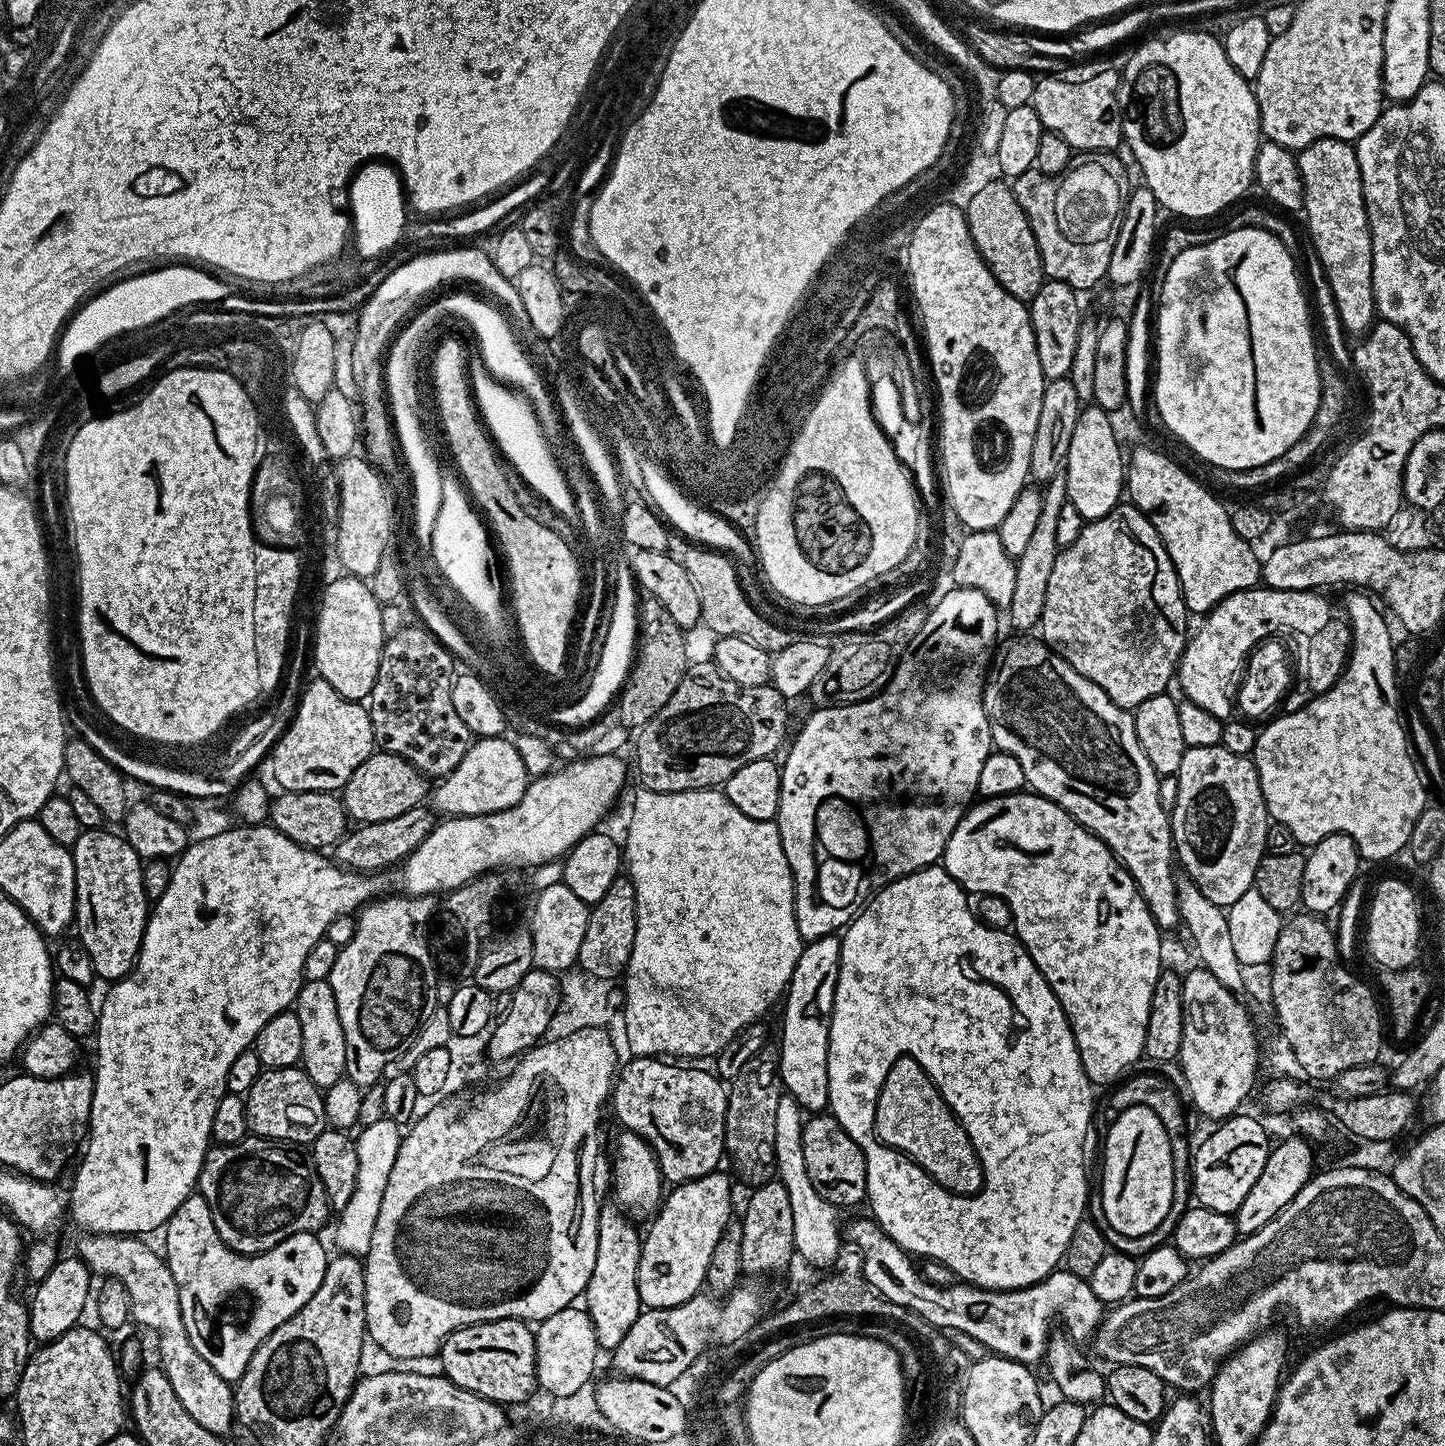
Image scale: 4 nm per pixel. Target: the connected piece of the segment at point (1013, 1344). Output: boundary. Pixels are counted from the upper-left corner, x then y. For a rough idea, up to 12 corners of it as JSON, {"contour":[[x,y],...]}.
{"contour":[[875,1219],[846,1224],[862,1275],[933,1329],[1036,1366],[1056,1316],[1091,1341],[1106,1306],[1057,1270],[1028,1288],[931,1284]]}

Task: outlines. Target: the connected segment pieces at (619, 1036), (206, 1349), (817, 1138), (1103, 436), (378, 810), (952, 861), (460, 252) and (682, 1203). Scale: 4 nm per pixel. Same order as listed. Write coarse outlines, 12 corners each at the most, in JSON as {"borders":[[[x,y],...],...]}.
{"borders":[[[581,970],[560,980],[547,1039],[607,1029],[629,1053],[617,985]],[[199,1194],[162,1252],[194,1350],[229,1382],[310,1302],[330,1259],[310,1232],[257,1256]],[[830,1114],[805,1119],[814,1190],[841,1209],[865,1203],[864,1152]],[[1081,411],[1062,469],[1085,522],[1110,514],[1126,458],[1108,413]],[[392,752],[358,766],[340,797],[373,824],[419,807],[427,777]],[[1028,790],[942,866],[1008,903],[1085,1074],[1144,1056],[1162,930],[1132,875]],[[487,251],[426,252],[394,270],[356,316],[352,360],[381,391],[386,349],[417,307],[447,280],[469,280],[530,317],[515,283]],[[717,1170],[675,1185],[642,1236],[638,1294],[673,1308],[705,1287],[734,1216]]]}

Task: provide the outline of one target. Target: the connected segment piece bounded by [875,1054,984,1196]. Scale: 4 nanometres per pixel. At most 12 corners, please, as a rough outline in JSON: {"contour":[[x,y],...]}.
{"contour":[[913,1056],[890,1066],[876,1136],[953,1196],[984,1184],[976,1148]]}

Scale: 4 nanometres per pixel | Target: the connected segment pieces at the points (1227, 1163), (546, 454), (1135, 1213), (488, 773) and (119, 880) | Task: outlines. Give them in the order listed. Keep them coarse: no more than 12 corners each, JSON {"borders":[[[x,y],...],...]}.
{"borders":[[[1252,1116],[1227,1117],[1194,1152],[1192,1192],[1229,1214],[1270,1151]],[[481,355],[470,391],[495,447],[564,515],[577,506],[531,404]],[[1146,1106],[1116,1112],[1103,1223],[1148,1236],[1170,1214],[1172,1143]],[[473,741],[432,792],[446,816],[509,809],[530,783],[515,743]],[[81,831],[75,935],[97,977],[136,964],[150,901],[123,835]]]}

